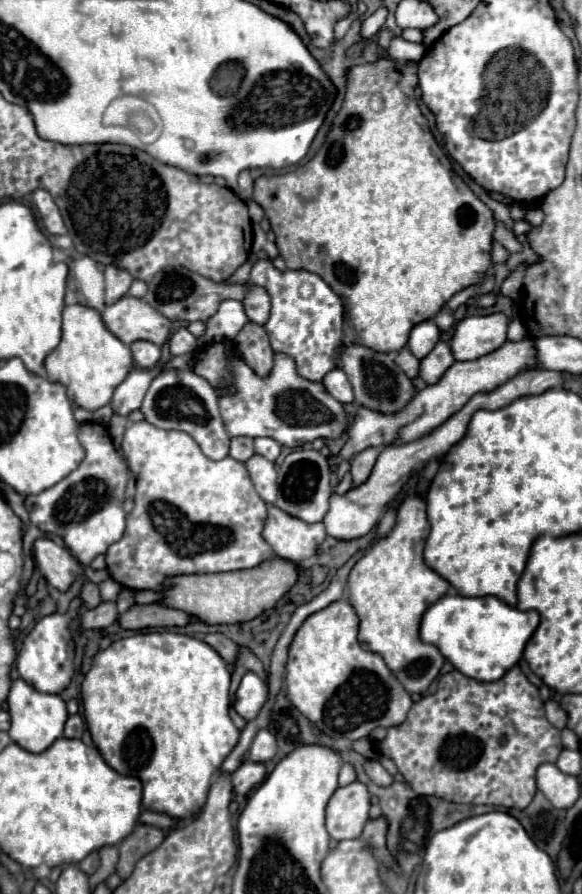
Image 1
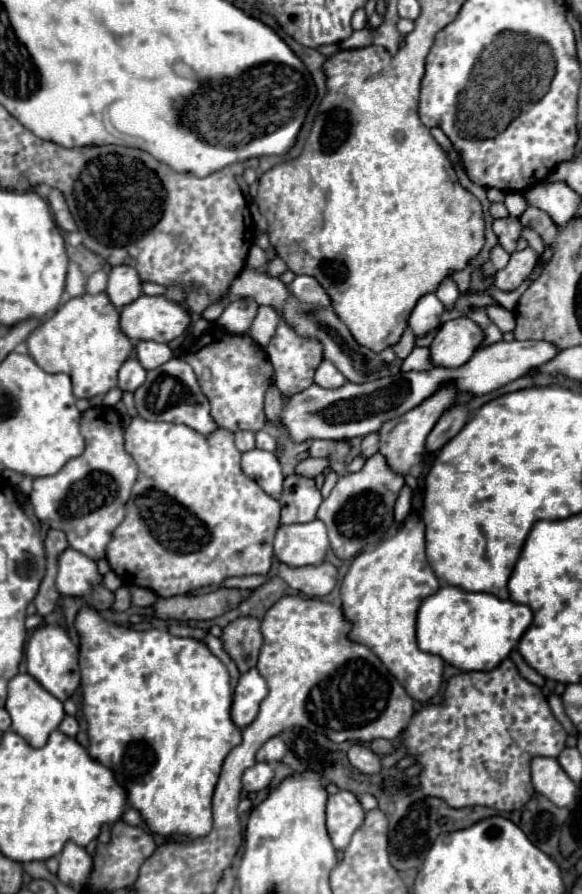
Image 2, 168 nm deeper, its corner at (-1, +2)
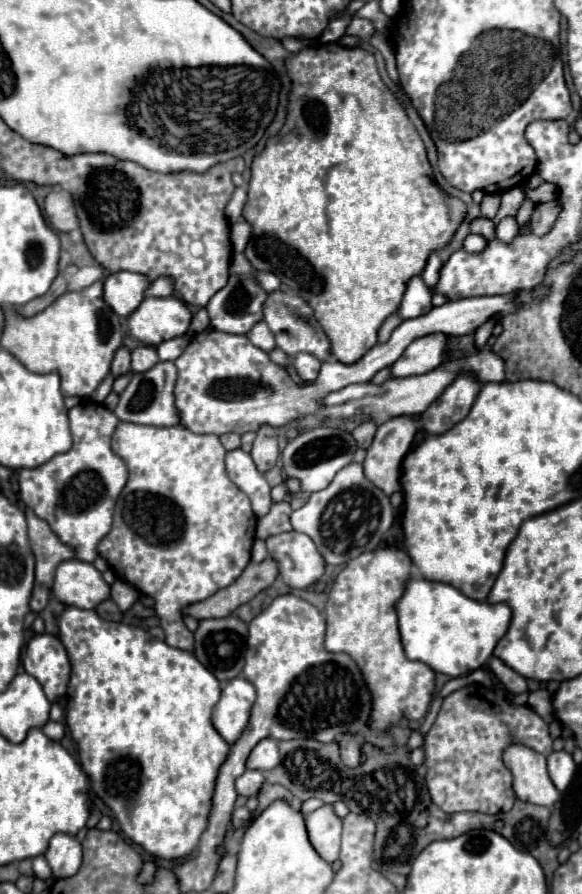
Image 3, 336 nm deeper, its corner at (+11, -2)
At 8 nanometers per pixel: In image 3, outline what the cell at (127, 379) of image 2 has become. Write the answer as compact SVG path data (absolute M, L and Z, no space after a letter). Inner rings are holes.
M120 346L112 360L112 374L122 376L126 372L130 372L130 350L126 346Z

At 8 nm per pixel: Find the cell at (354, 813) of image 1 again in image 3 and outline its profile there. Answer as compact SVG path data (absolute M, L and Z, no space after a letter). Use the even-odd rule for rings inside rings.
M326 804L310 816L306 816L306 830L310 844L326 862L332 864L334 860L338 860L342 820L334 814L332 806Z

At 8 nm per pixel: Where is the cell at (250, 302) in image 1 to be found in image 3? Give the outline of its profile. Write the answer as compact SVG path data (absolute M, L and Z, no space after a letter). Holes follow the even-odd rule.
M258 322L250 334L248 334L250 342L256 346L256 348L262 348L264 352L272 352L276 348L276 342L274 342L274 334L270 332L270 328L264 324L264 322Z

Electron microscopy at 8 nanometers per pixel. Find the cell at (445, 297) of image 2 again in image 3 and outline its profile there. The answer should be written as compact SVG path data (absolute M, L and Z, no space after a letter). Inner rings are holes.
M432 252L432 254L428 256L426 268L424 268L424 272L422 272L422 278L424 278L424 282L426 282L430 288L434 288L434 284L438 282L440 268L442 268L442 262L440 262L440 258L438 258L438 252Z

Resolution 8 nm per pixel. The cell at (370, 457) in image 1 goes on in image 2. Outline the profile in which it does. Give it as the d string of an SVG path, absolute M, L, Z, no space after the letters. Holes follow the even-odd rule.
M372 432L372 434L368 434L368 436L362 438L362 444L360 444L360 456L362 456L364 460L368 460L368 458L374 456L376 452L378 452L378 434Z

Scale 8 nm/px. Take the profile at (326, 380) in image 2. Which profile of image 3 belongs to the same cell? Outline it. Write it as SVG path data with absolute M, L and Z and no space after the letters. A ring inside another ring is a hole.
M300 352L298 356L294 356L294 362L296 362L296 372L304 382L314 380L318 376L320 364L322 364L316 356L310 356L308 352Z

